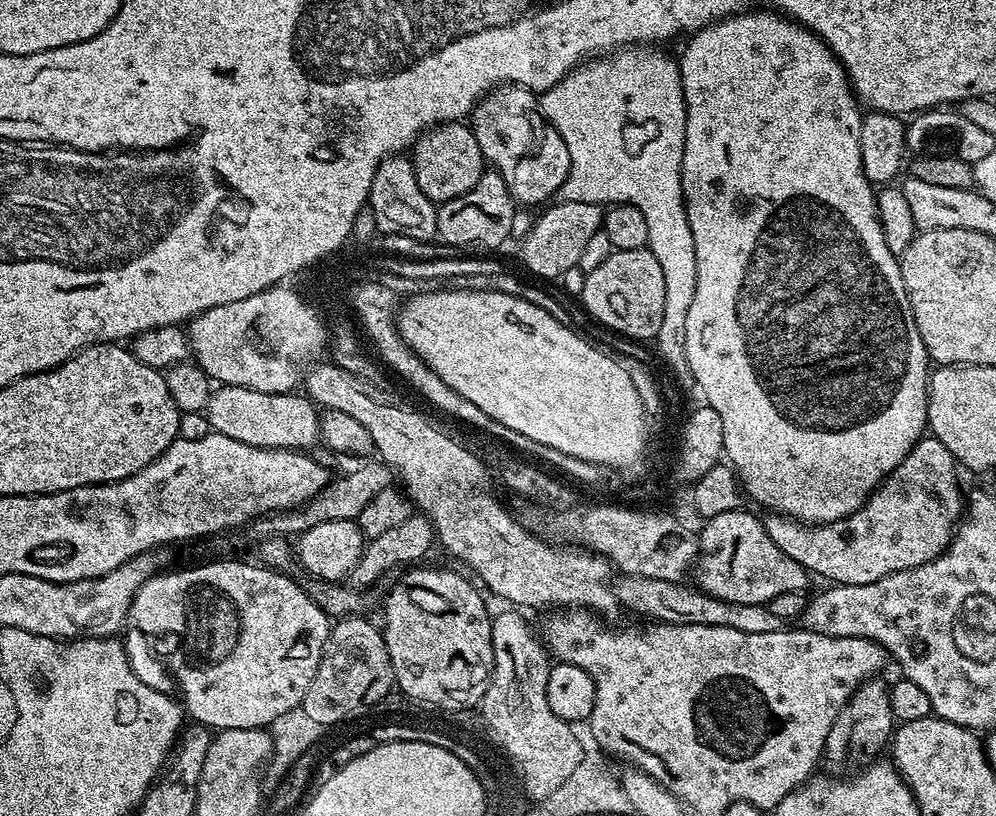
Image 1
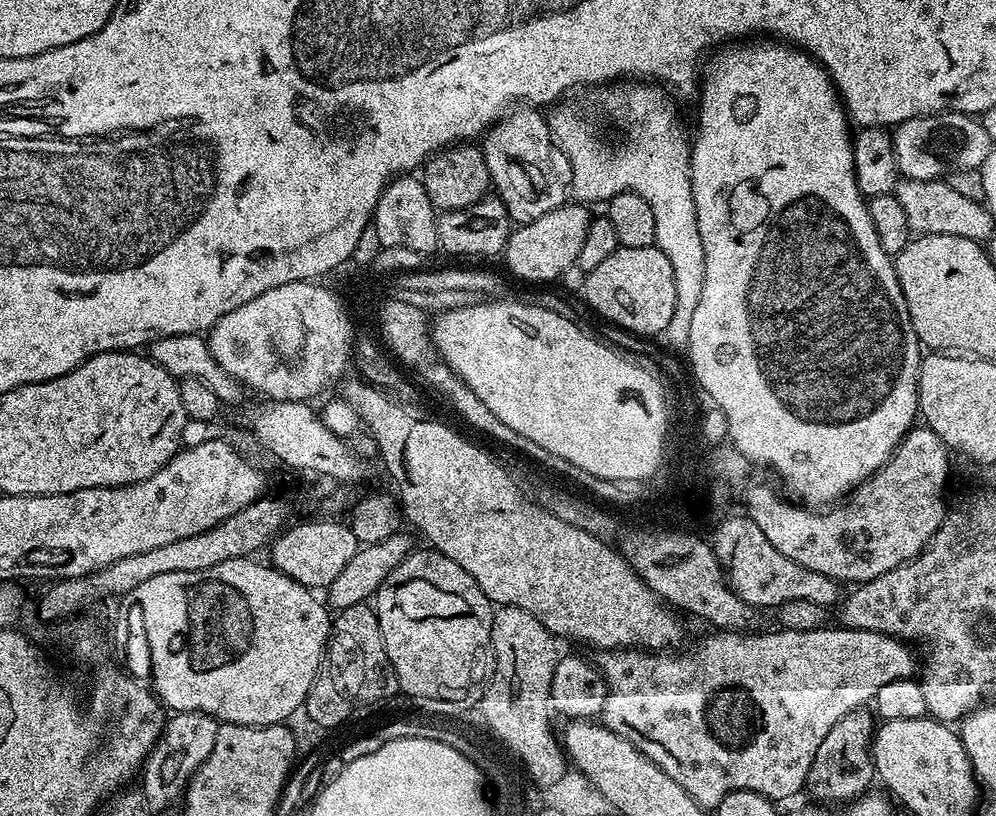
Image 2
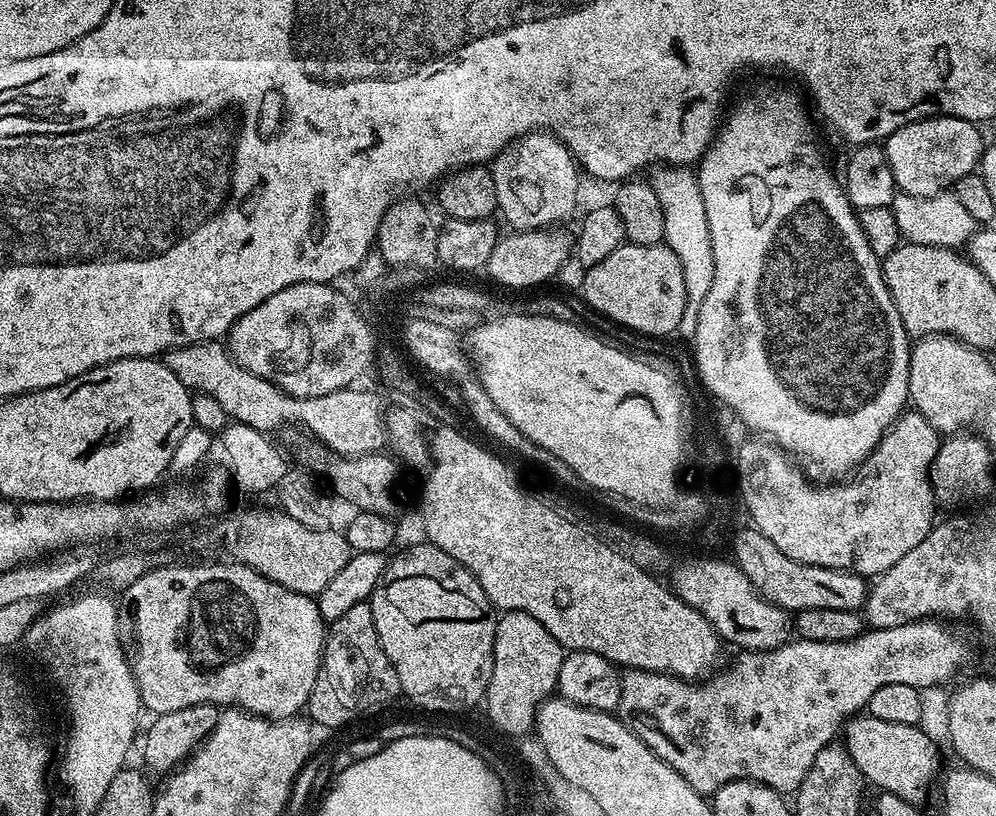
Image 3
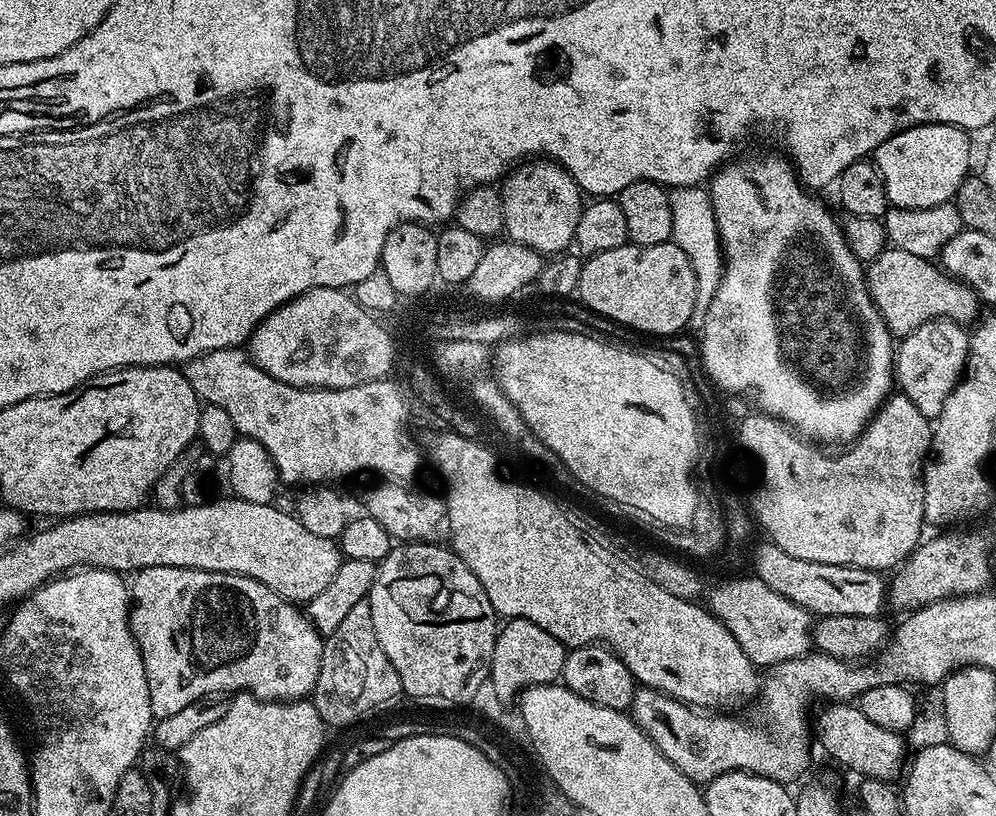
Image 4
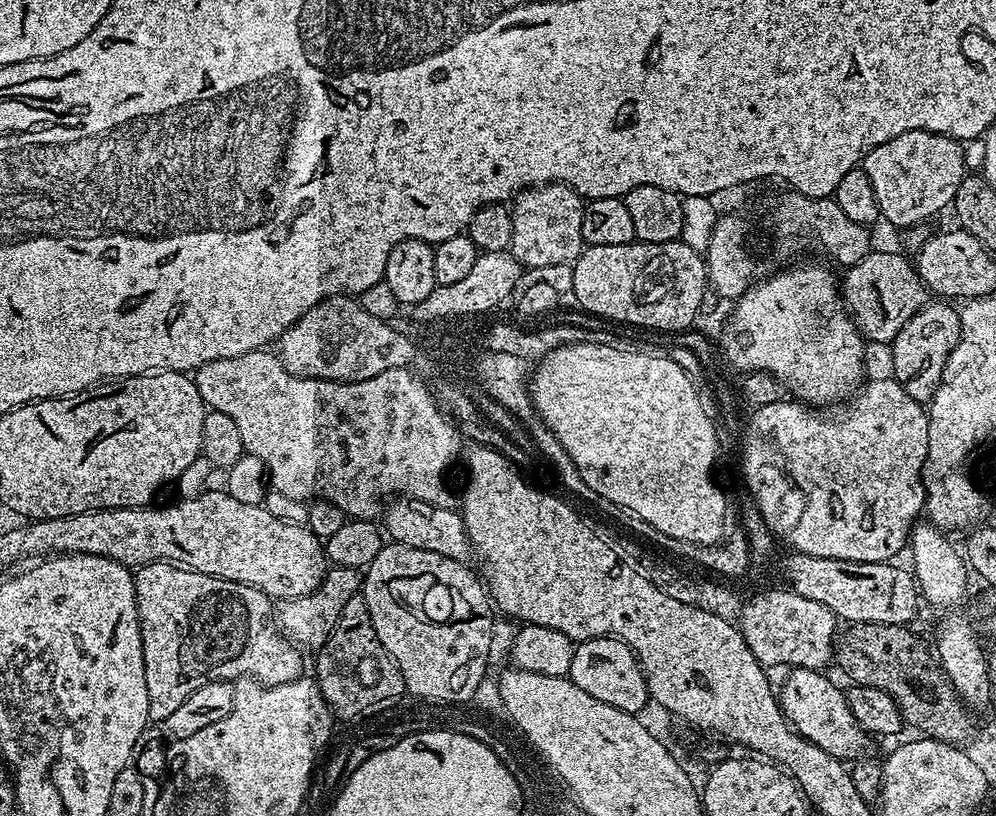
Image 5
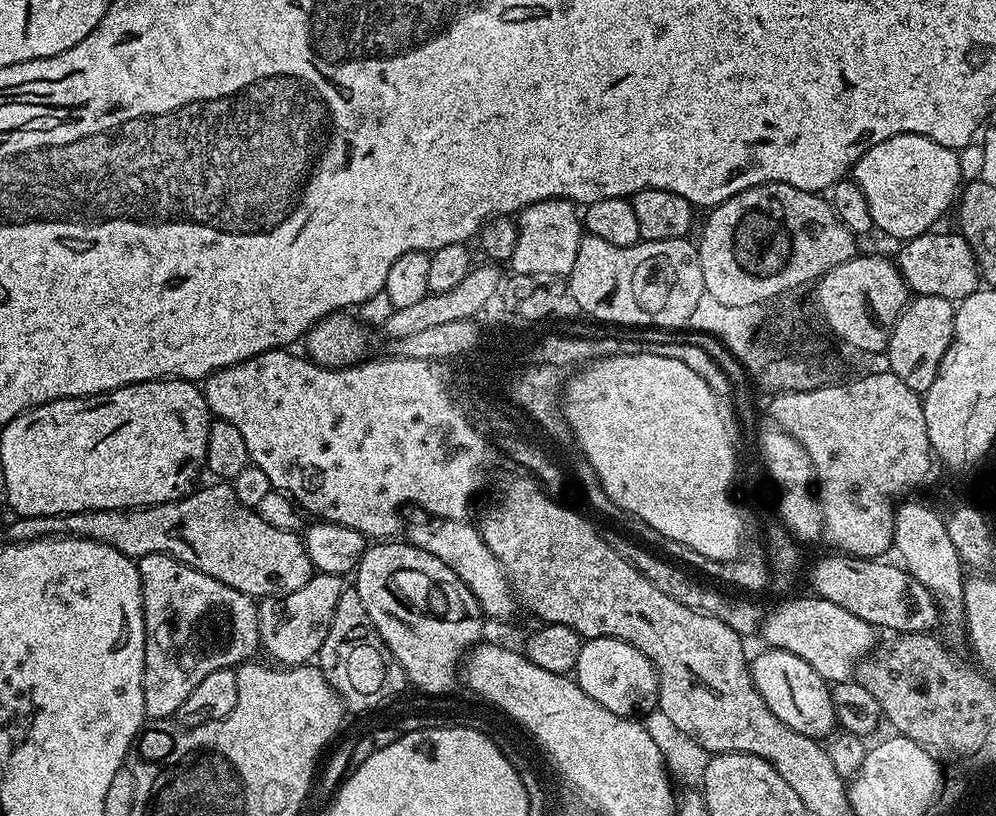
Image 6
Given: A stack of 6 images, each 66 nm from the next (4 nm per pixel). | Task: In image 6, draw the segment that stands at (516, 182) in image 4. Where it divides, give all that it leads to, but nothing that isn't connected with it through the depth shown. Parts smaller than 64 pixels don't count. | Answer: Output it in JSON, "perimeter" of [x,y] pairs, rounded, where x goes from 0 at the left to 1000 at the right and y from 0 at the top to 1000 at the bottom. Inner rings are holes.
{"perimeter":[[[545,245],[536,248],[530,255],[525,255],[518,270],[518,300],[512,320],[513,332],[520,337],[550,336],[559,339],[569,339],[576,326],[576,316],[580,316],[580,301],[584,288],[584,265],[579,251],[573,245]]]}

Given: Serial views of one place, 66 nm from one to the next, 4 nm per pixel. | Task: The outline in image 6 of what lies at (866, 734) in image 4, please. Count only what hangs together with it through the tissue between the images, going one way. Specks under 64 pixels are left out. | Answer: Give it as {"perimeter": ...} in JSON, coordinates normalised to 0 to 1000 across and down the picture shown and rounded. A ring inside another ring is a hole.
{"perimeter":[[[768,793],[766,798],[753,809],[755,839],[761,846],[765,860],[773,865],[777,880],[801,900],[816,904],[834,903],[840,885],[832,835],[825,832],[821,821],[817,821],[813,811],[801,806],[801,801],[793,801],[784,794]]]}

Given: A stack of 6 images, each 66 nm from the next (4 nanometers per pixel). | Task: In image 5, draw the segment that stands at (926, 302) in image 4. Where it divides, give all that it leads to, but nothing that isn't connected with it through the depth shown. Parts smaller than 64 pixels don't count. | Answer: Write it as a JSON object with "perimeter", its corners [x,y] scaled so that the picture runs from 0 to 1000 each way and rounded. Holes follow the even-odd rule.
{"perimeter":[[[877,306],[869,316],[865,316],[865,321],[854,325],[848,333],[851,335],[845,338],[845,366],[858,392],[859,401],[874,420],[877,417],[880,422],[895,423],[896,415],[906,404],[906,400],[910,400],[910,395],[914,395],[914,390],[918,390],[918,385],[930,371],[930,354],[924,346],[917,320],[900,309]]]}

